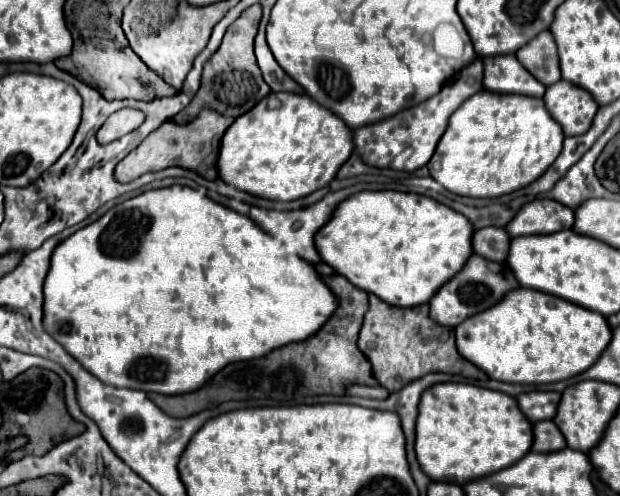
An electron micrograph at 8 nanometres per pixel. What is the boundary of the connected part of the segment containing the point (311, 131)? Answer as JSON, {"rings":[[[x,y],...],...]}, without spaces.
{"rings":[[[271,92],[255,108],[239,116],[221,140],[219,152],[219,174],[227,184],[237,186],[249,194],[269,200],[297,200],[311,192],[325,188],[339,172],[345,158],[353,154],[353,132],[351,128],[329,108],[317,104],[307,94]]]}

